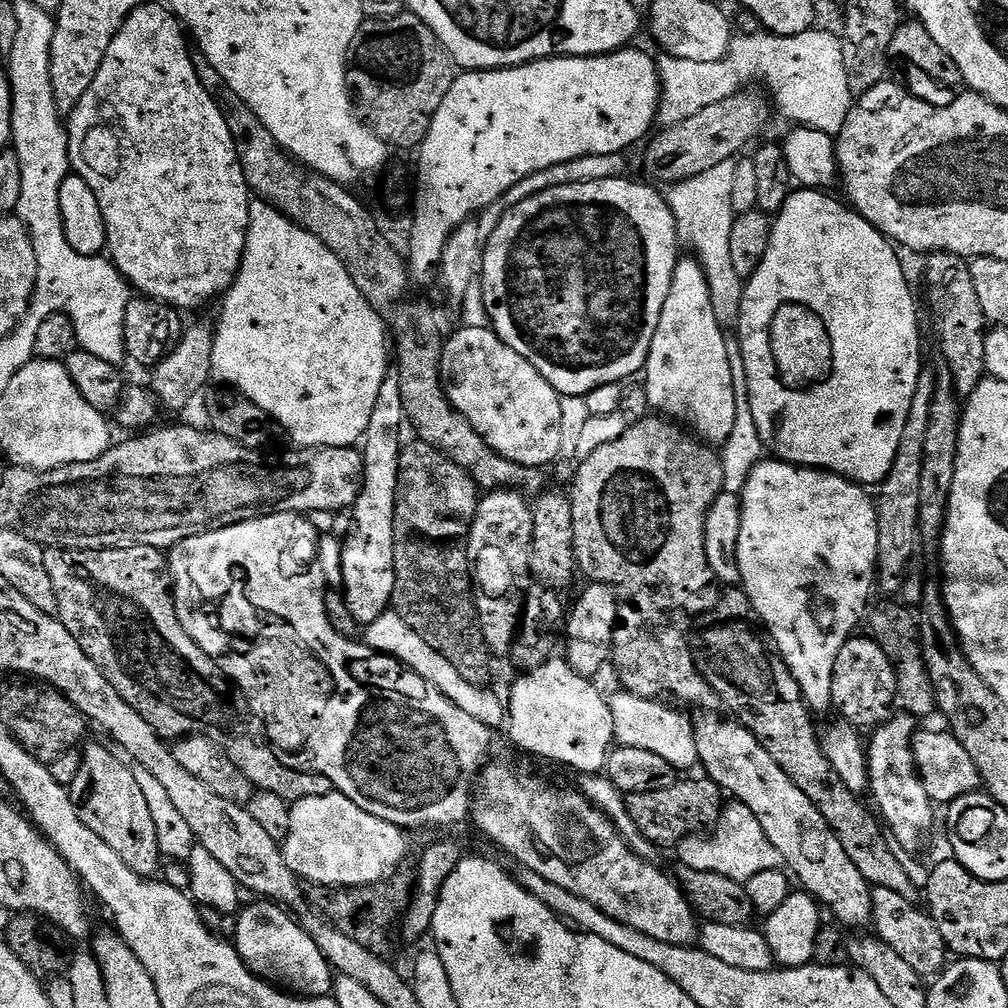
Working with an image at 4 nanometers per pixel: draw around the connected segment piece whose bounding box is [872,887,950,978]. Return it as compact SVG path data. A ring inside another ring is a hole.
M877 887L872 894L874 905L874 928L880 939L887 942L902 959L918 974L925 978L935 978L944 971L950 960L950 953L942 934L938 934L938 926L923 907L919 908L916 900L902 898L902 894L894 894L894 890Z

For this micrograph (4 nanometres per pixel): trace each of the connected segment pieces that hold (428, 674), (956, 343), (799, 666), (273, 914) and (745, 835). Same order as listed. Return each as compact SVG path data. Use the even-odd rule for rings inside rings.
M396 611L384 612L382 618L367 625L363 632L363 643L367 644L372 651L378 652L382 656L393 656L394 659L407 666L410 671L417 672L427 684L433 684L439 692L446 694L446 698L450 698L450 702L454 702L454 706L466 710L466 714L470 714L470 718L478 718L478 722L482 722L493 730L499 730L503 726L504 708L500 705L499 698L491 692L493 689L488 686L482 688L470 686L470 682L466 682L466 678L462 678L462 674L458 674L458 670L454 670L454 666L450 666L446 662L446 658L442 658L442 654L438 654L438 650L434 650L434 646L427 644L419 634L410 630L410 626L406 626L406 622Z
M934 252L927 257L927 260L928 265L924 268L924 280L928 283L928 306L932 310L932 320L936 323L936 334L940 338L940 352L944 355L943 363L950 370L952 384L955 386L957 394L962 398L967 398L974 394L974 390L978 390L980 383L986 379L988 371L986 366L986 321L982 310L982 302L978 302L978 293L974 290L974 278L970 278L970 263L965 257L958 254L950 254L949 252Z
M765 458L760 461L758 466L754 466L754 470L750 474L750 478L746 482L742 493L742 503L744 506L743 516L742 516L742 534L739 535L738 544L738 556L739 556L739 566L740 575L742 579L742 590L750 598L750 602L754 606L754 610L760 616L760 619L764 621L769 637L774 641L775 647L778 649L780 656L786 662L786 666L790 670L790 674L794 674L794 678L798 682L798 686L802 690L804 695L804 701L808 704L808 707L812 709L813 713L820 714L820 712L829 711L832 708L832 683L834 682L834 664L838 662L838 654L842 650L842 646L846 646L846 642L851 640L854 633L857 631L856 623L861 623L862 617L869 611L870 603L868 604L868 599L872 596L872 588L874 592L874 585L878 580L878 569L876 566L876 559L878 558L878 514L876 513L876 502L875 499L870 495L868 497L869 489L867 487L855 484L854 481L848 480L845 476L835 476L833 472L822 472L815 468L802 468L794 464L787 463L779 458Z
M275 902L256 903L260 904L252 904L249 908L247 905L247 907L235 917L235 920L237 920L234 943L236 953L243 958L244 965L249 968L254 975L260 977L261 980L273 986L279 986L289 993L299 994L304 998L329 995L334 988L334 969L332 965L328 963L328 959L322 954L322 950L318 950L318 946L314 946L314 938L310 938L310 934L306 934L306 930L302 925L293 919L281 905Z
M732 802L720 814L720 822L711 834L688 836L680 841L680 864L685 868L706 870L714 874L722 874L737 882L747 882L754 874L762 874L762 870L774 870L784 864L784 856L774 850L770 838L762 830L762 822L754 818L749 808L739 802Z

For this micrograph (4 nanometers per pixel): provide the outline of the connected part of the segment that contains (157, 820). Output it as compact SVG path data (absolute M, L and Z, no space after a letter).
M135 765L132 773L139 788L142 789L142 795L146 798L147 804L150 805L150 815L154 817L154 830L158 834L161 857L168 859L169 856L172 860L188 860L192 856L192 888L190 887L192 899L204 910L213 908L216 912L239 913L242 908L242 903L240 904L242 889L236 883L234 874L230 874L230 870L226 870L226 866L222 866L222 862L213 858L205 848L197 845L196 836L186 823L186 818L182 818L181 812L174 806L170 794L166 794L166 786L162 786L162 782L158 782L158 778L154 778L154 774L146 770L146 766Z

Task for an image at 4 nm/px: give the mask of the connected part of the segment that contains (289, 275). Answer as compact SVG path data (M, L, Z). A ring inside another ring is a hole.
M259 198L253 199L252 205L250 206L250 226L248 227L248 238L246 240L244 258L240 263L240 270L236 274L236 281L234 281L232 287L228 289L226 295L223 297L222 303L224 303L224 321L220 324L220 330L218 328L215 331L216 346L215 352L212 355L212 371L215 379L217 381L220 379L221 382L224 383L221 385L240 392L246 398L250 398L250 402L254 402L254 406L258 406L262 411L273 416L281 429L283 429L287 435L288 432L292 435L292 440L296 443L293 445L299 446L300 448L350 448L359 445L361 441L363 441L366 426L370 426L370 414L374 414L374 402L378 402L378 392L382 390L382 382L386 378L390 367L390 333L384 323L384 319L370 306L370 302L366 302L364 295L356 289L354 278L346 270L344 263L333 254L332 249L329 248L315 232L302 227L301 224L295 224L289 216L285 216L280 209L275 208L274 205L268 203L268 201Z

